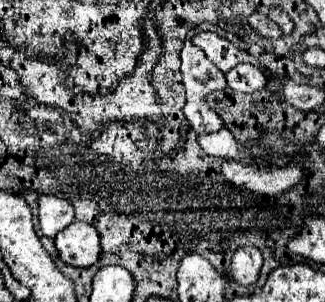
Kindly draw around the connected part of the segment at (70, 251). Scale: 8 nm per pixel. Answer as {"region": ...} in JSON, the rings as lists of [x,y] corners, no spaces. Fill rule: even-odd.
{"region":[[[78,220],[58,232],[54,242],[60,260],[76,268],[88,268],[100,256],[100,238],[96,228]]]}

